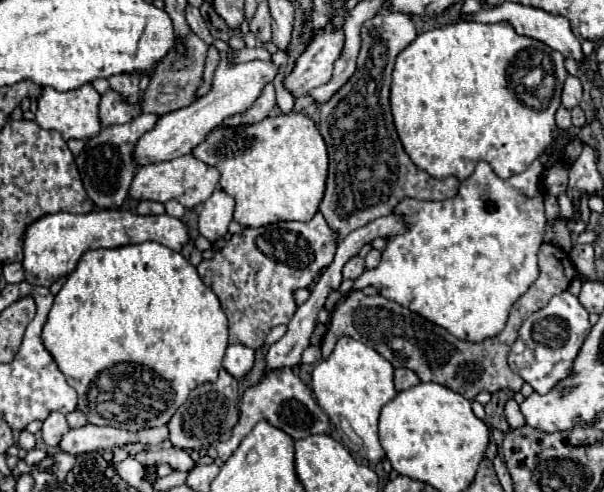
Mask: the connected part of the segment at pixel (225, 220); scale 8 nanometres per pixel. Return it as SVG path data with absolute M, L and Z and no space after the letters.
M219 187L203 203L199 213L199 233L211 243L219 241L227 233L227 225L233 219L233 197L229 197Z

